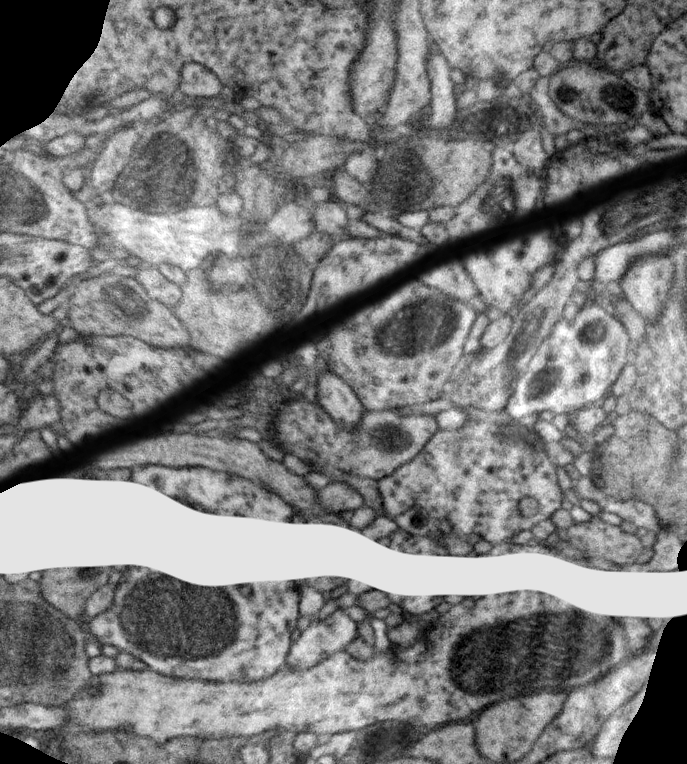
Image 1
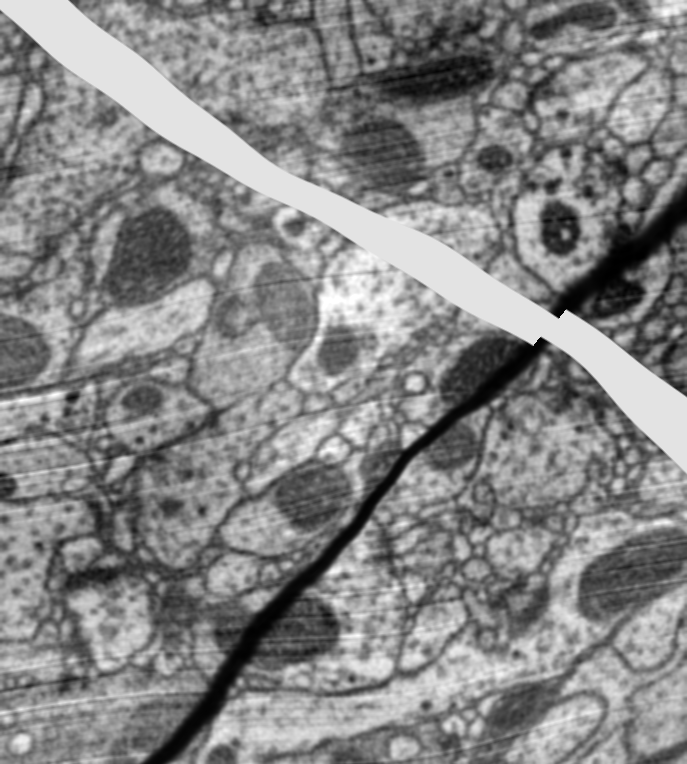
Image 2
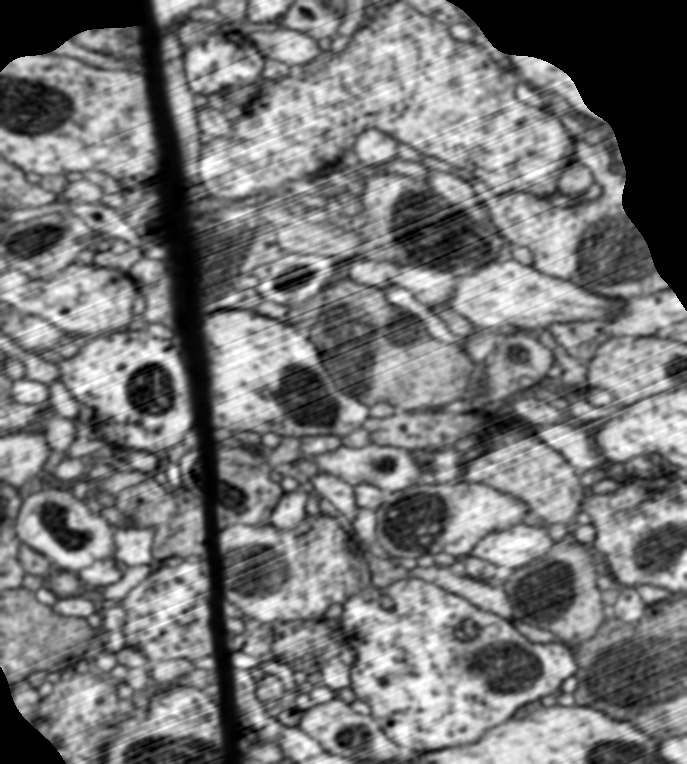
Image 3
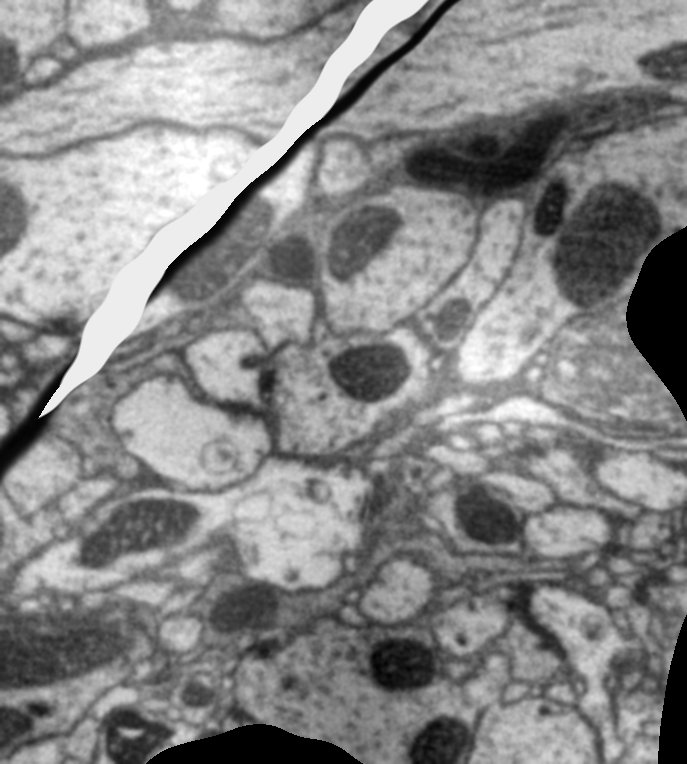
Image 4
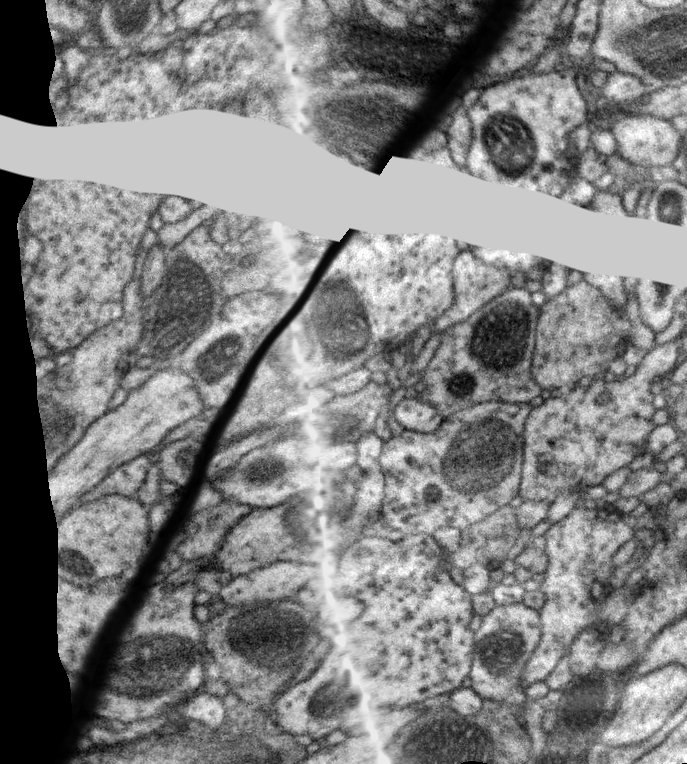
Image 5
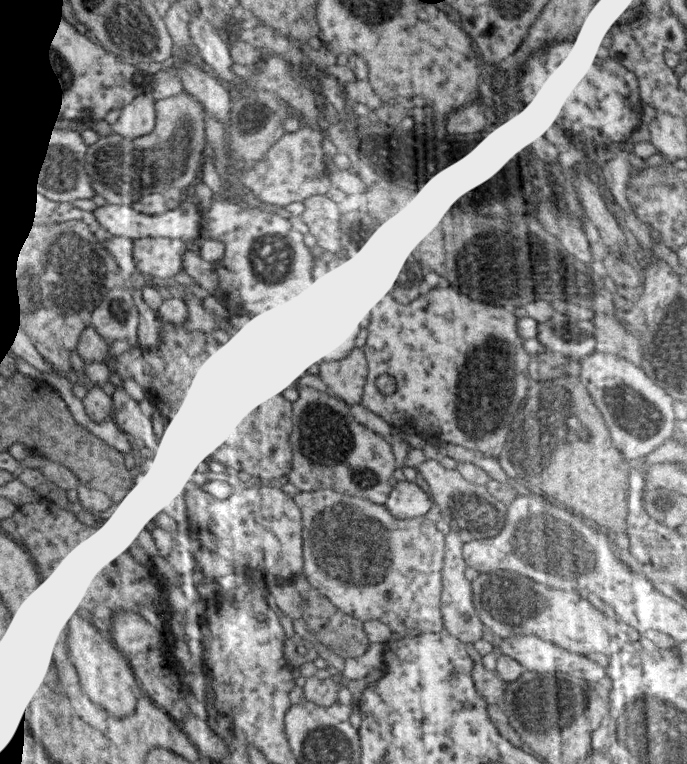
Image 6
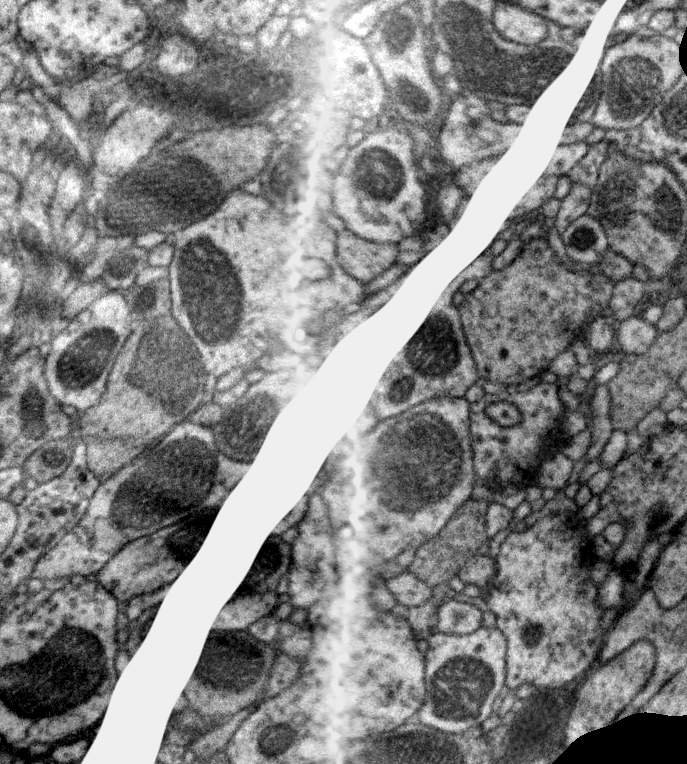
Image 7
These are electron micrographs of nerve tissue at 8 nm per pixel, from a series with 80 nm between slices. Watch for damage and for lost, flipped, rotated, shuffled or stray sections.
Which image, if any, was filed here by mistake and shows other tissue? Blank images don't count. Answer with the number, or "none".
4

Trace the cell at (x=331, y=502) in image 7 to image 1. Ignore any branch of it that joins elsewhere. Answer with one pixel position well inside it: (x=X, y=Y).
(x=387, y=439)

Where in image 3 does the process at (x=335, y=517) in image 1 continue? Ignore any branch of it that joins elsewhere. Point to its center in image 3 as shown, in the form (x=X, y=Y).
(x=307, y=646)

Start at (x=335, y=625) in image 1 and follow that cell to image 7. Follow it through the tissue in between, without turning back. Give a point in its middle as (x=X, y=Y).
(x=466, y=673)

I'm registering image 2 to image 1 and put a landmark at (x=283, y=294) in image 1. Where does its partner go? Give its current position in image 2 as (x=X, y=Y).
(x=296, y=312)

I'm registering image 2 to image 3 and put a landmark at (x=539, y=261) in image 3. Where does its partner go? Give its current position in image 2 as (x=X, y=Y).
(x=68, y=327)

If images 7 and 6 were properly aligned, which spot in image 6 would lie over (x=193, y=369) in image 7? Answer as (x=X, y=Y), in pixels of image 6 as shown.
(x=515, y=440)

